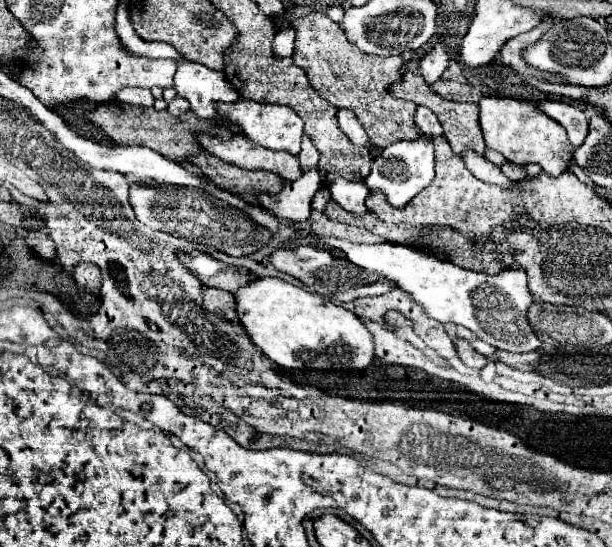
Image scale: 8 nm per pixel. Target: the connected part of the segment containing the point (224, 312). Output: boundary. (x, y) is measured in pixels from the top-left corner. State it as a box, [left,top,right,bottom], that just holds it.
[202,287,238,321]

